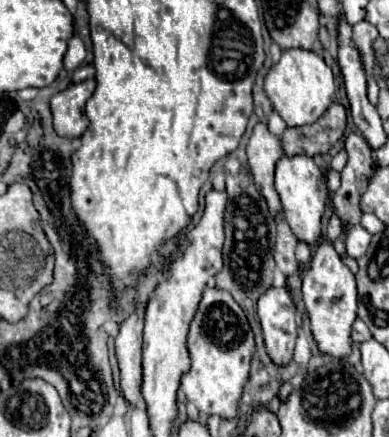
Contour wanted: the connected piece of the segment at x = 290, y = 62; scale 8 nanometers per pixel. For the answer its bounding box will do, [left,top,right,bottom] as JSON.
[264,48,336,128]

